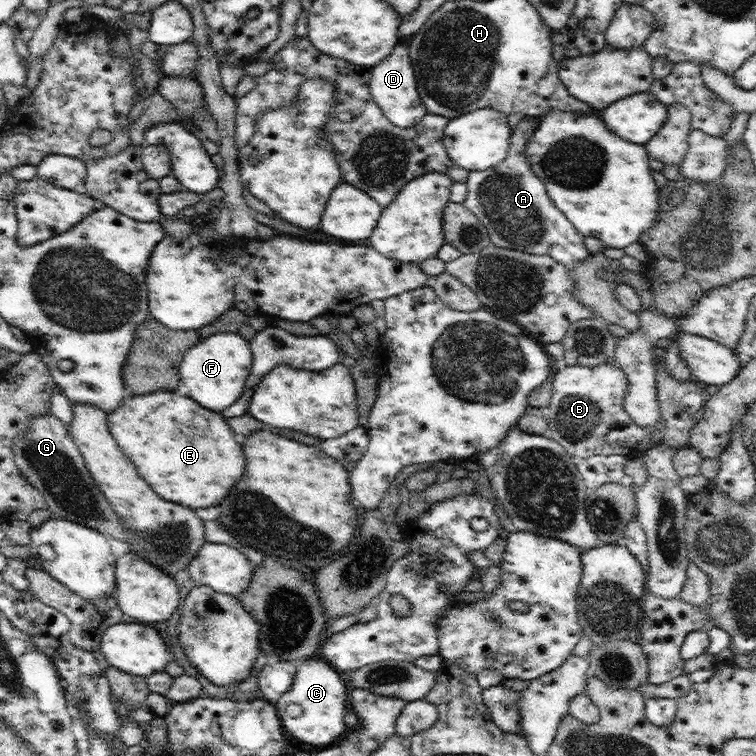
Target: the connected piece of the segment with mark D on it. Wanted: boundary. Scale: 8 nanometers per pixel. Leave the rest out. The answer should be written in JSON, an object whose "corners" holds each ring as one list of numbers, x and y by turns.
{"corners":[[408,43,396,45,386,58,370,69,369,92,384,115,392,124,400,128,418,125,426,117,427,109,418,93,414,67,412,67,408,52]]}

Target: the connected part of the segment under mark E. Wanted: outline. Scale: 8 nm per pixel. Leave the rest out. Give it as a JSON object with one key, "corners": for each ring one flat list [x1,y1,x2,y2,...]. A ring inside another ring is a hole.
{"corners":[[154,392,134,396,128,404,123,401,114,412,108,414,108,429,120,448,126,450,128,458,136,464,142,478,150,482,150,486,162,498,188,508,210,508,220,504,244,474,244,450,234,440,234,432,226,420,218,412,206,410,192,398,180,396,178,392]]}

